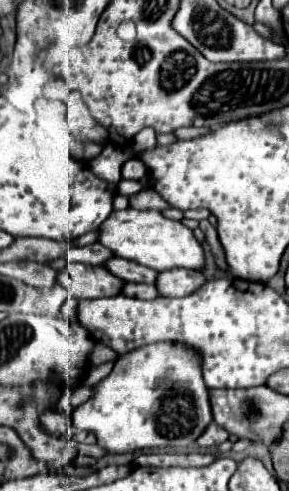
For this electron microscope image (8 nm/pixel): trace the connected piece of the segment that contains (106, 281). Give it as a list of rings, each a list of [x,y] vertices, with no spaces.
[[[68,262],[68,266],[58,272],[58,282],[76,300],[114,296],[120,294],[124,286],[124,282],[112,276],[104,266],[86,266],[78,262]]]

